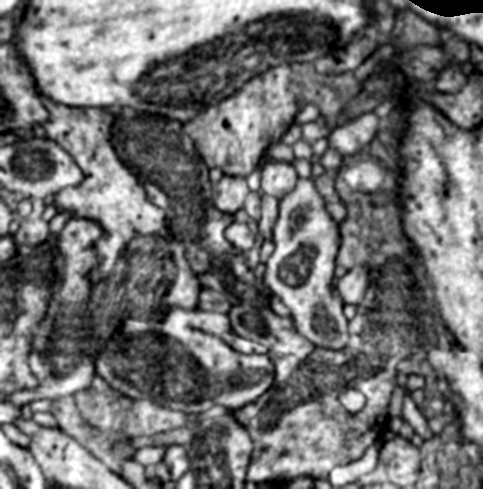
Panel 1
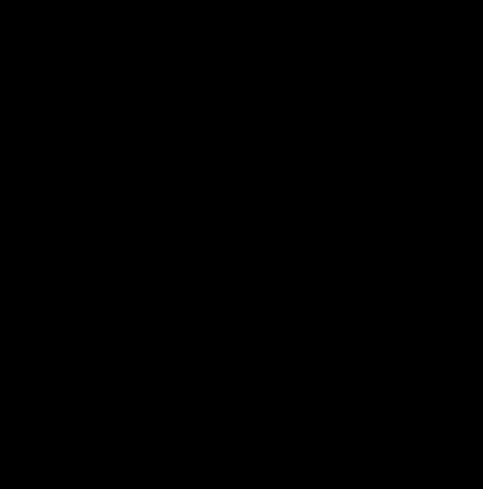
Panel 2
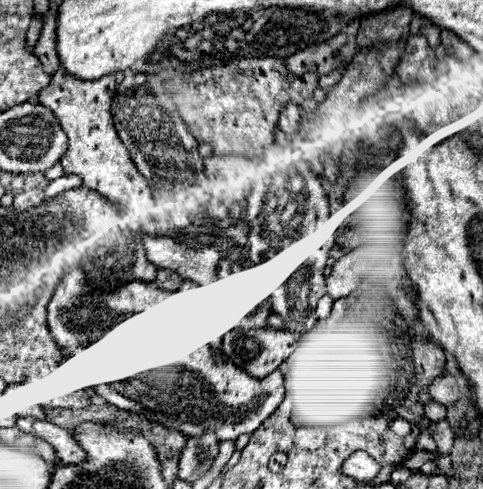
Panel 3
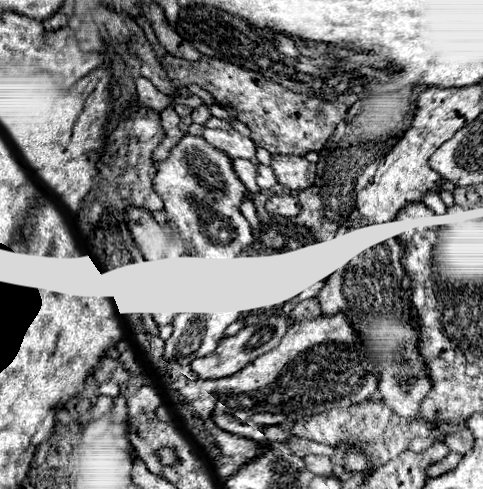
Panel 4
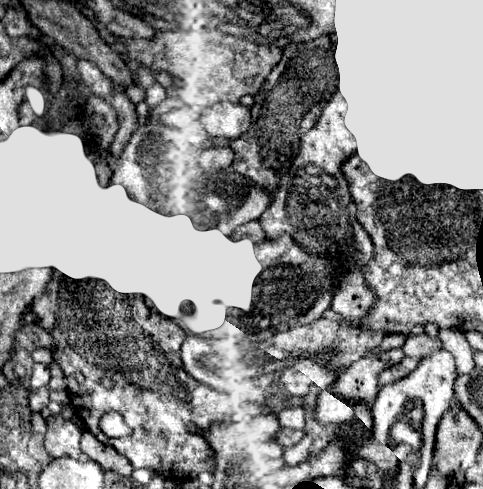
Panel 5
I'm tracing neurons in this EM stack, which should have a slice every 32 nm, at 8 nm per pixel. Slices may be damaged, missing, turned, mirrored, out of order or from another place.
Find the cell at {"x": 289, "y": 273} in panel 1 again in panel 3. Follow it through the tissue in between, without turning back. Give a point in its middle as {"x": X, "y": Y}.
{"x": 289, "y": 211}

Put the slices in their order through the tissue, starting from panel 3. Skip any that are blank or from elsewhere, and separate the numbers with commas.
3, 5, 4, 1

